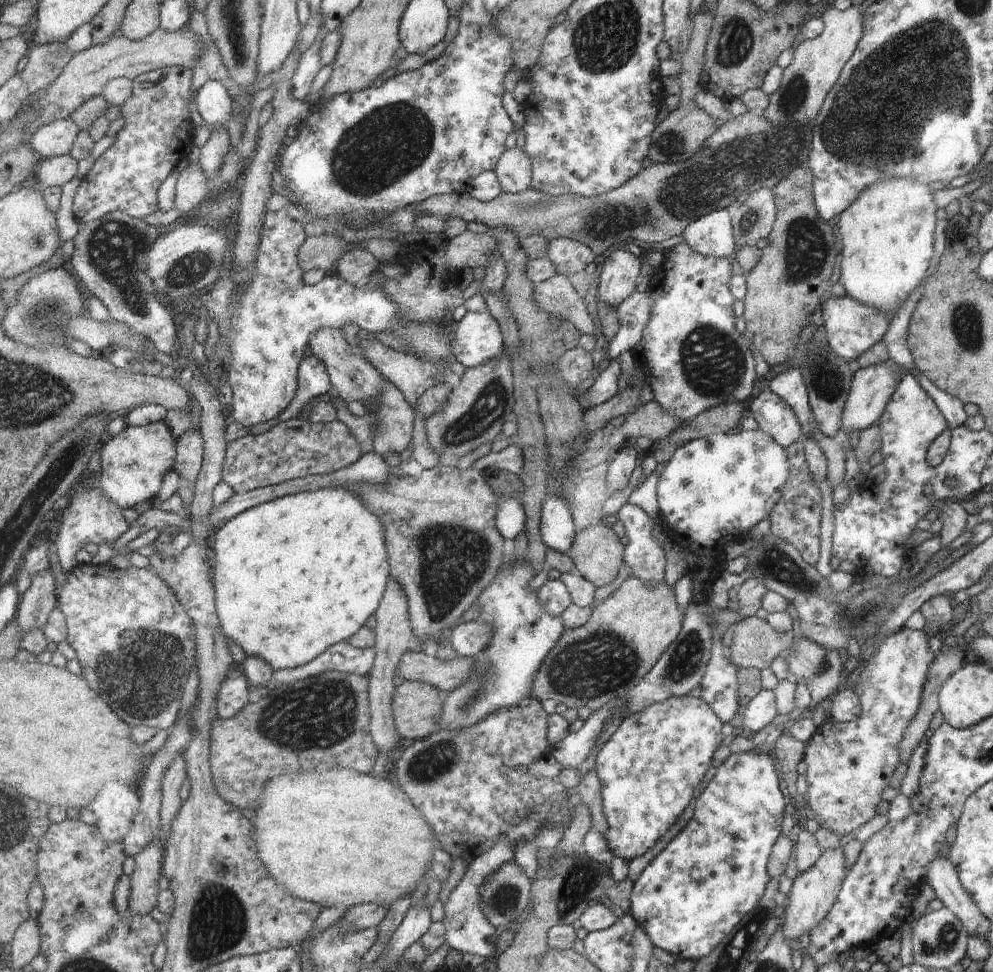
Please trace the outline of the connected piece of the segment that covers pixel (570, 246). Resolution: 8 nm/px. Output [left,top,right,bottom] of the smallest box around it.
[548,237,600,277]

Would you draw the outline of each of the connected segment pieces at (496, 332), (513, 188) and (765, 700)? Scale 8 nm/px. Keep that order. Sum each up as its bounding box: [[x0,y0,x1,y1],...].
[[452,310,505,369],[495,149,533,194],[737,689,779,734]]

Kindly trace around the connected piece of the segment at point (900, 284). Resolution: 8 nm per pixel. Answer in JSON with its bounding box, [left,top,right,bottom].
[834,178,935,316]

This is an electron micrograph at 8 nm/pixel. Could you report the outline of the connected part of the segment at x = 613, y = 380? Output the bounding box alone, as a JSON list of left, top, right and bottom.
[582,358,622,408]

